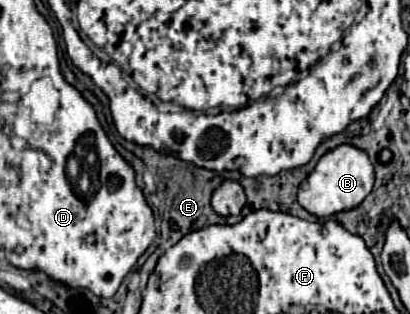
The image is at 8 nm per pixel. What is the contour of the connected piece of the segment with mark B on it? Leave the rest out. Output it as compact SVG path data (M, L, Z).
M339 145L337 149L325 153L313 173L301 183L299 205L315 217L331 217L339 211L351 211L359 207L361 201L371 193L373 181L373 165L367 153L351 145Z

